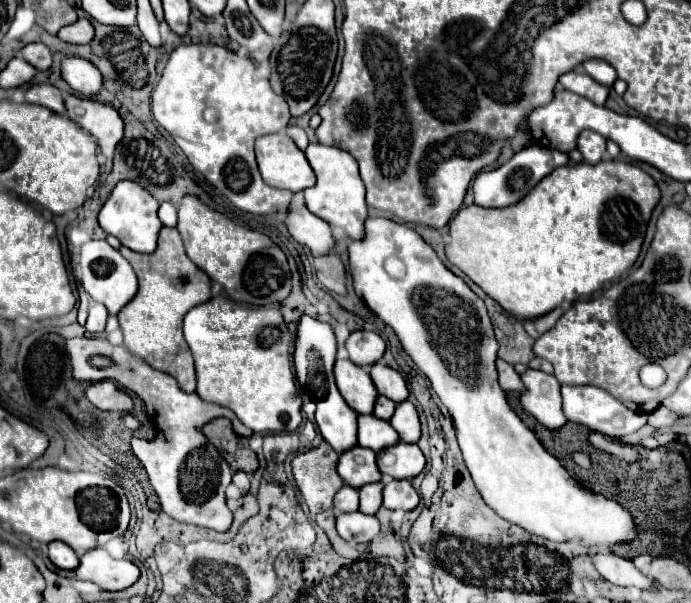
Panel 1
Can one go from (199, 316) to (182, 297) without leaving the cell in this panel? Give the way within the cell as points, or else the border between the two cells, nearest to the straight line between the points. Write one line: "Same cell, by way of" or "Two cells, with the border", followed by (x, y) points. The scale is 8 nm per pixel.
Two cells, with the border (195, 392), (197, 387), (195, 363), (190, 346), (183, 334), (183, 320), (190, 309), (209, 301), (213, 297)

